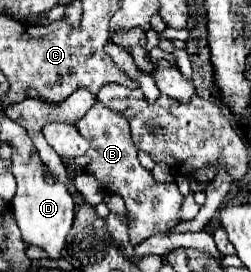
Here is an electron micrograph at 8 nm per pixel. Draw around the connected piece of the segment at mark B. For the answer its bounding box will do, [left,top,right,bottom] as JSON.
[65,100,183,246]

